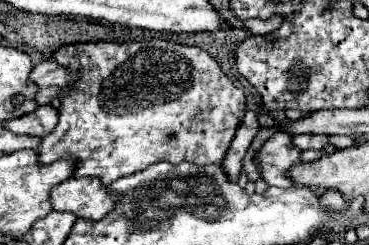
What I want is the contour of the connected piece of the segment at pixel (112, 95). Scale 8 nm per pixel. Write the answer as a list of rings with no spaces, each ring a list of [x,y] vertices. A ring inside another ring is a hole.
[[[149,40],[149,42],[127,42],[127,44],[117,44],[117,42],[95,42],[95,44],[69,44],[69,46],[63,46],[59,48],[57,52],[51,54],[53,60],[57,60],[61,66],[65,66],[67,70],[81,70],[83,68],[83,76],[69,84],[73,86],[73,92],[65,98],[61,98],[61,112],[59,112],[59,122],[55,126],[55,130],[51,134],[47,134],[37,152],[39,152],[39,160],[41,164],[49,164],[53,160],[59,160],[59,158],[77,158],[77,168],[75,168],[75,176],[99,176],[101,180],[105,180],[105,186],[109,186],[111,182],[123,178],[123,176],[129,176],[129,174],[135,174],[139,170],[145,170],[149,164],[155,164],[155,162],[161,162],[161,160],[167,160],[167,162],[193,162],[193,164],[221,164],[223,158],[225,158],[225,152],[229,150],[229,144],[241,124],[241,118],[247,110],[247,104],[245,104],[245,94],[243,90],[235,88],[235,84],[223,74],[219,62],[205,50],[197,48],[197,46],[183,46],[183,44],[175,44],[175,42],[165,42],[165,40]]]

